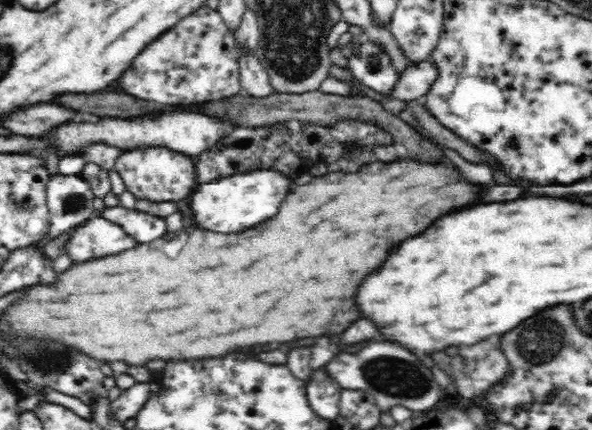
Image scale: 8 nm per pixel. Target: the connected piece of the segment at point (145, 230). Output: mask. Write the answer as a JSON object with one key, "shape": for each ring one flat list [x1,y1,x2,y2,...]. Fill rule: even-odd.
{"shape":[[121,205,106,206,103,210,96,210,95,216,102,216,104,219,120,224,128,235,132,235,140,243,150,243,166,235,164,218,135,209,127,209]]}

